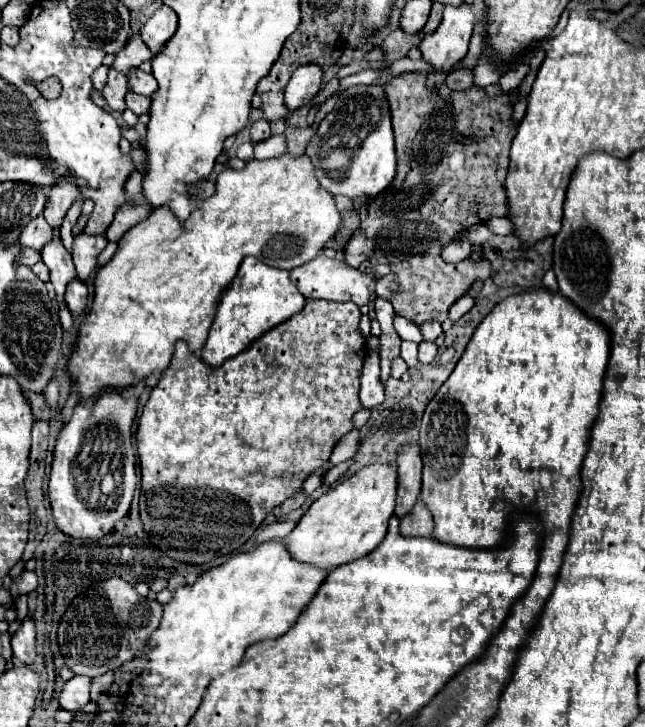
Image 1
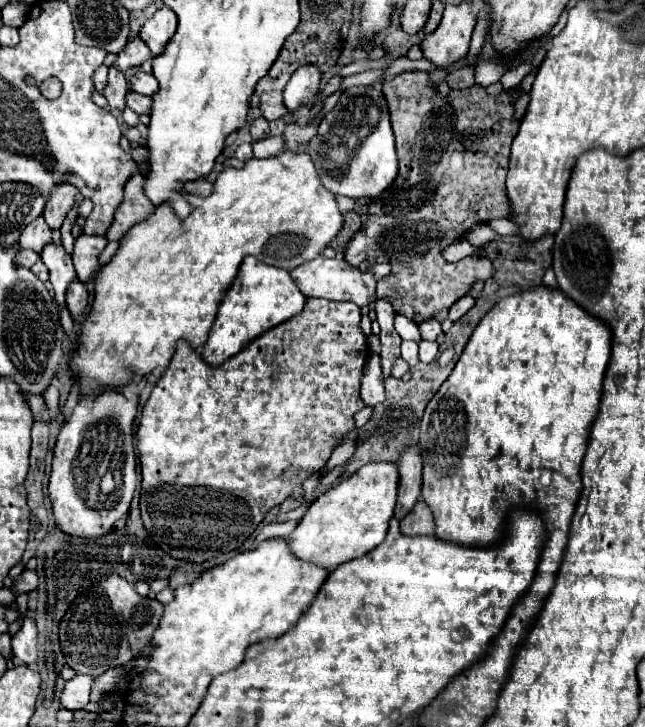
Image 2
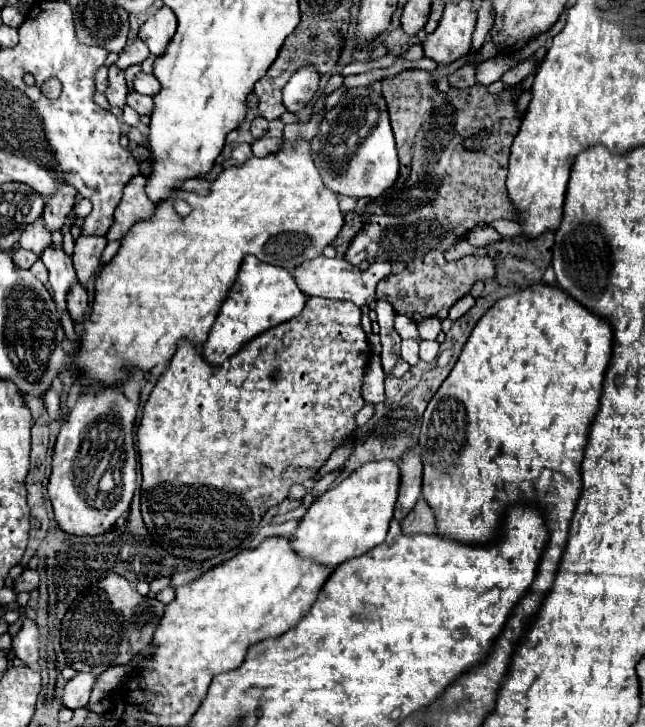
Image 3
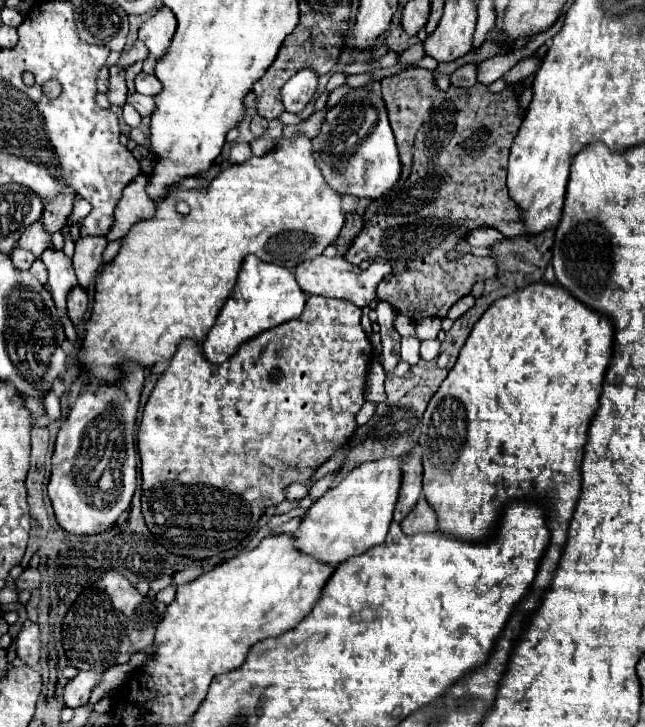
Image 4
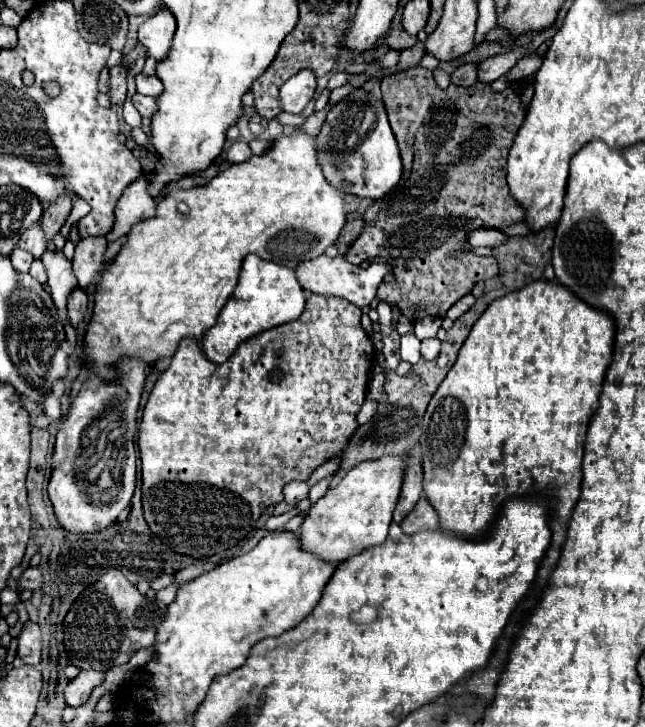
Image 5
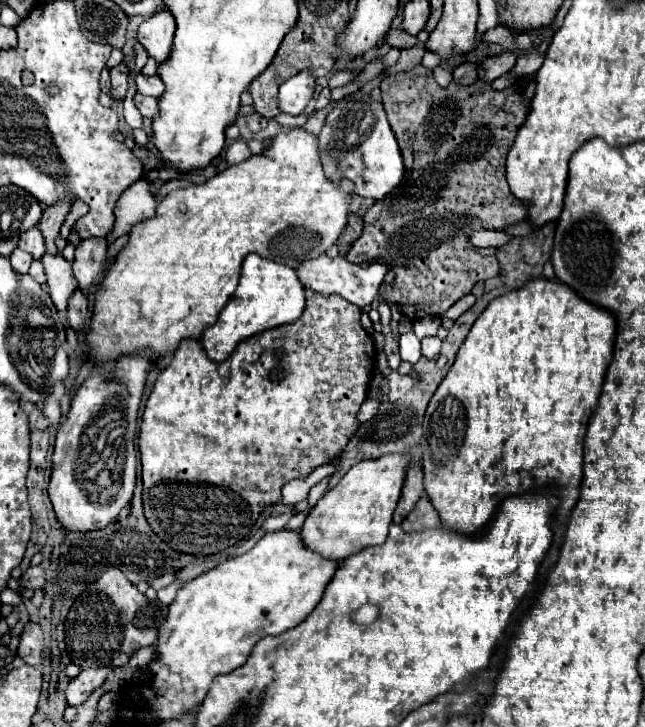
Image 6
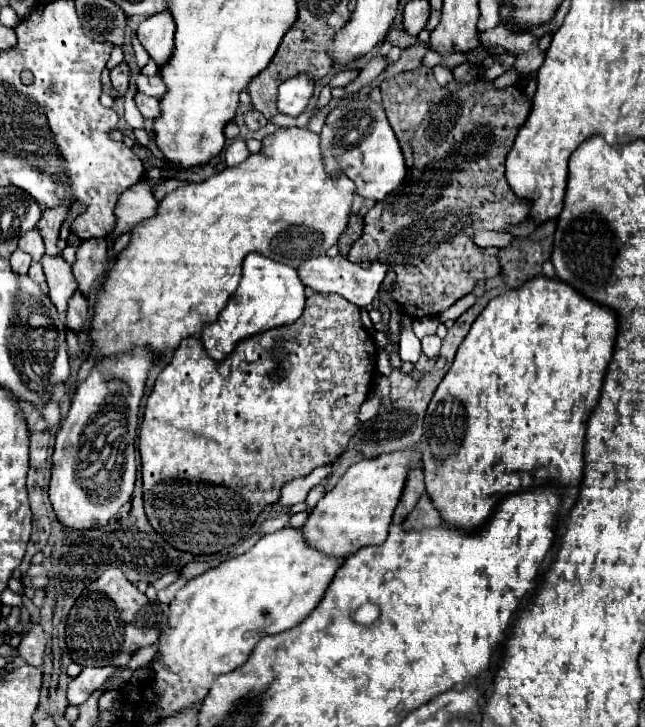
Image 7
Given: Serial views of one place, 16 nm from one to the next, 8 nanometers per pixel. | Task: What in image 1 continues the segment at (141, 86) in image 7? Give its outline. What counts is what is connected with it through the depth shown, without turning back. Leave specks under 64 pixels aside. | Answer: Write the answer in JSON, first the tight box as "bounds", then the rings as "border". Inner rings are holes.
{"bounds":[128,68,158,96],"border":[[[140,68],[134,70],[134,72],[130,72],[130,76],[128,76],[128,86],[130,86],[132,92],[142,94],[142,96],[152,96],[152,92],[158,90],[158,82],[154,80],[154,76],[142,72]]]}

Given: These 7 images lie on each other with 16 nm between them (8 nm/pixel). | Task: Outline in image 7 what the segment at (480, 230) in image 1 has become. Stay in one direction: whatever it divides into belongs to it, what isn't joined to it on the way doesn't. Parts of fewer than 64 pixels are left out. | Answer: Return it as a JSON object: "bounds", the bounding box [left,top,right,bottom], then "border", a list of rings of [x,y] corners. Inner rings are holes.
{"bounds":[472,232,514,248],"border":[[[476,232],[472,236],[472,242],[480,248],[486,248],[486,246],[496,246],[496,248],[502,248],[506,244],[510,244],[510,240],[514,240],[512,234],[508,232]]]}

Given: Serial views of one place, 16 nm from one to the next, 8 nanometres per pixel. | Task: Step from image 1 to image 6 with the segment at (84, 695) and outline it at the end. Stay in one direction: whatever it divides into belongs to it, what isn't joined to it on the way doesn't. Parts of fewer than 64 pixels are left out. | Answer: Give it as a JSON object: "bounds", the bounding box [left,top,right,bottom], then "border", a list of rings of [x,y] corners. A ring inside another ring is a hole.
{"bounds":[66,668,112,706],"border":[[[88,668],[88,670],[82,670],[74,680],[70,680],[70,684],[66,688],[66,702],[68,702],[68,706],[84,704],[88,700],[88,696],[92,694],[92,690],[102,686],[102,682],[106,680],[110,670],[112,668],[100,668],[100,670]]]}

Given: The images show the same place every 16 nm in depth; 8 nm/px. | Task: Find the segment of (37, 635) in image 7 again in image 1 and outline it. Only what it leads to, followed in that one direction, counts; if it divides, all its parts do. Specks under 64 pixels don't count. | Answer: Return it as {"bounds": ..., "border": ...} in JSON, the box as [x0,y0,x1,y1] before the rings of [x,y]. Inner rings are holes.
{"bounds":[12,618,36,664],"border":[[[26,618],[18,632],[12,636],[12,652],[24,664],[32,664],[36,658],[36,630],[32,618]]]}

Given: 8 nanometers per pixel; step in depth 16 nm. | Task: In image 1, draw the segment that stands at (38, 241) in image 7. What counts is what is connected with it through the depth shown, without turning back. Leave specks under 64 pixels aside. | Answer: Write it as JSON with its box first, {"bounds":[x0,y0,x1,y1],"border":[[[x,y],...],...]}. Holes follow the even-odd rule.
{"bounds":[20,214,54,250],"border":[[[40,214],[38,218],[34,218],[20,234],[20,242],[24,244],[24,248],[34,248],[34,250],[42,250],[44,244],[52,238],[54,230],[50,228],[50,224],[44,220],[44,216]]]}

